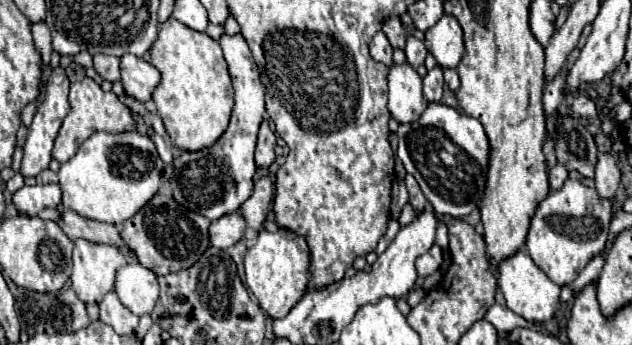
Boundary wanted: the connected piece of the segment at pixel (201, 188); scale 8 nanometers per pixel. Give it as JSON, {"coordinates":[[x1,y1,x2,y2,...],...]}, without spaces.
{"coordinates":[[222,34,220,46,224,50,224,58,228,62,230,78,234,84,234,110,230,118,228,130,220,136,220,140,198,152,182,152,174,160,174,176,170,178,170,186,176,202,180,202,188,210,196,210,210,220,216,220,224,214,234,212,242,206,242,202,252,194,252,176,256,172,254,164,254,146,258,128,264,120,264,88,258,78,258,66,252,58,252,52,242,34]]}

